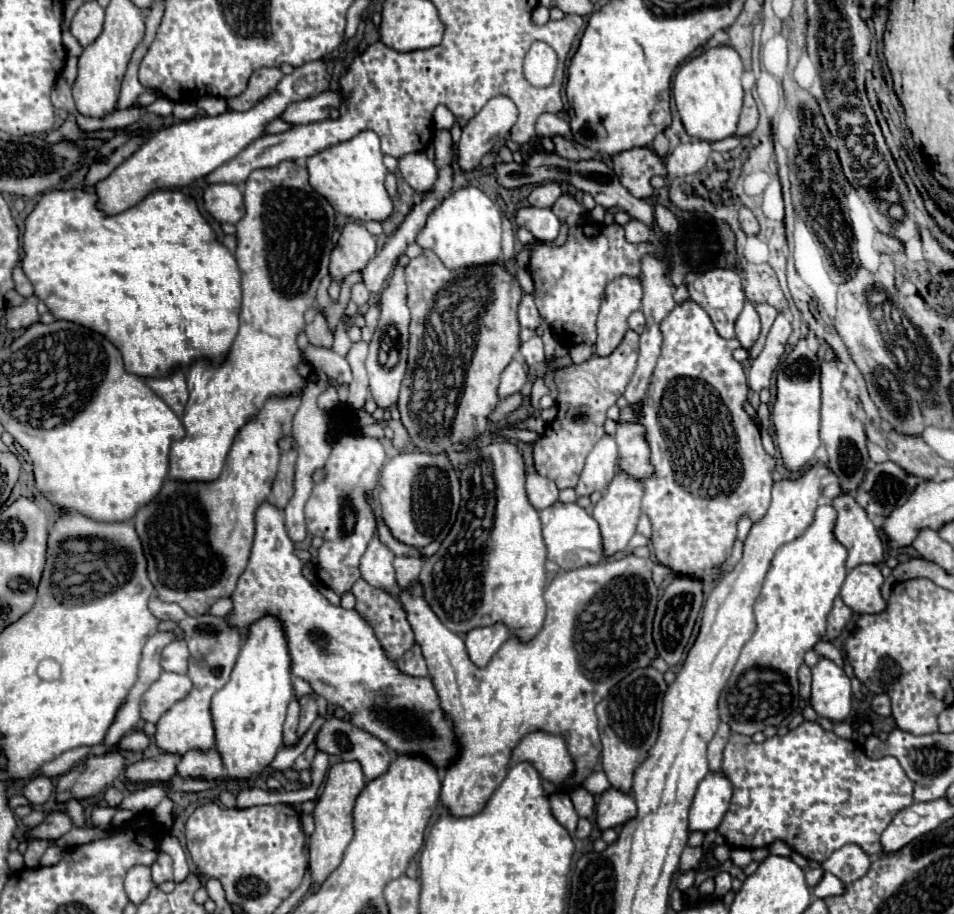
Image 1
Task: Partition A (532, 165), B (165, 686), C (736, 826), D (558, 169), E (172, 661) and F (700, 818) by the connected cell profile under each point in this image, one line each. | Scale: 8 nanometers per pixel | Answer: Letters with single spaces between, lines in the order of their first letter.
A D
B
C
E
F

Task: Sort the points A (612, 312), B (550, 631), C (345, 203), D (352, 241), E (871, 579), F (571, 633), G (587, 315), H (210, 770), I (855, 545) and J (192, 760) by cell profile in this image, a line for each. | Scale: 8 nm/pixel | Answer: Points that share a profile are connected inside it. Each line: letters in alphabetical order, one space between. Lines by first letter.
A
B F
C
D
E
G
H J
I

